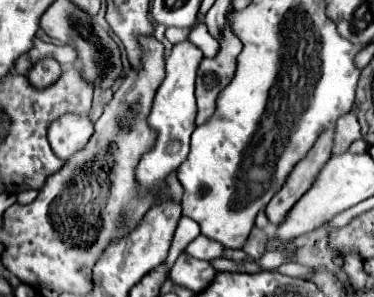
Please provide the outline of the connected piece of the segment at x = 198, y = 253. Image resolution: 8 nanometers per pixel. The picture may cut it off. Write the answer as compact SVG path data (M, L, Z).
M198 235L188 247L186 247L186 253L192 255L192 257L198 257L198 259L206 259L206 261L212 261L216 257L222 255L222 245L214 239L208 239L204 235Z

